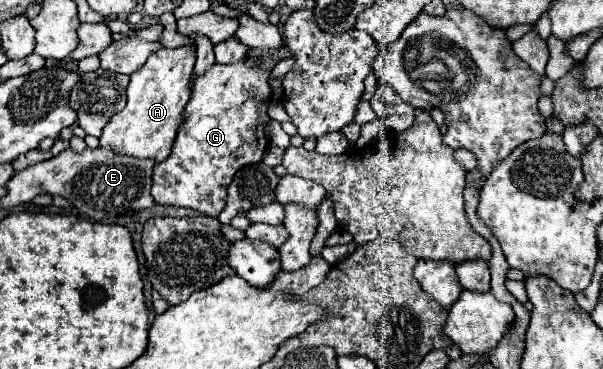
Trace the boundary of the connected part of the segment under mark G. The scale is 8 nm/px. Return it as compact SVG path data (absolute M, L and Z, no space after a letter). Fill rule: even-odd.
M282 47L276 55L248 49L244 61L234 65L214 63L206 75L196 79L172 153L164 163L154 165L152 197L158 205L186 207L208 217L218 217L224 209L226 187L232 175L246 163L258 163L268 147L264 137L264 127L270 121L266 111L272 97L268 77L284 57L286 51ZM254 57L262 57L262 61L254 63Z

